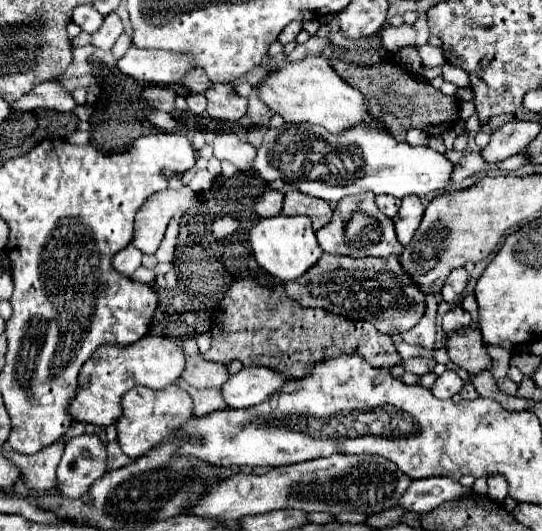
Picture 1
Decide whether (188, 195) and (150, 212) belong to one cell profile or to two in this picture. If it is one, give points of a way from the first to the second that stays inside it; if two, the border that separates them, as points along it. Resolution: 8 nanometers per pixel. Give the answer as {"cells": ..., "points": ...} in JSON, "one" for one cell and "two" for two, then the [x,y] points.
{"cells":"one","points":[[168,201]]}

